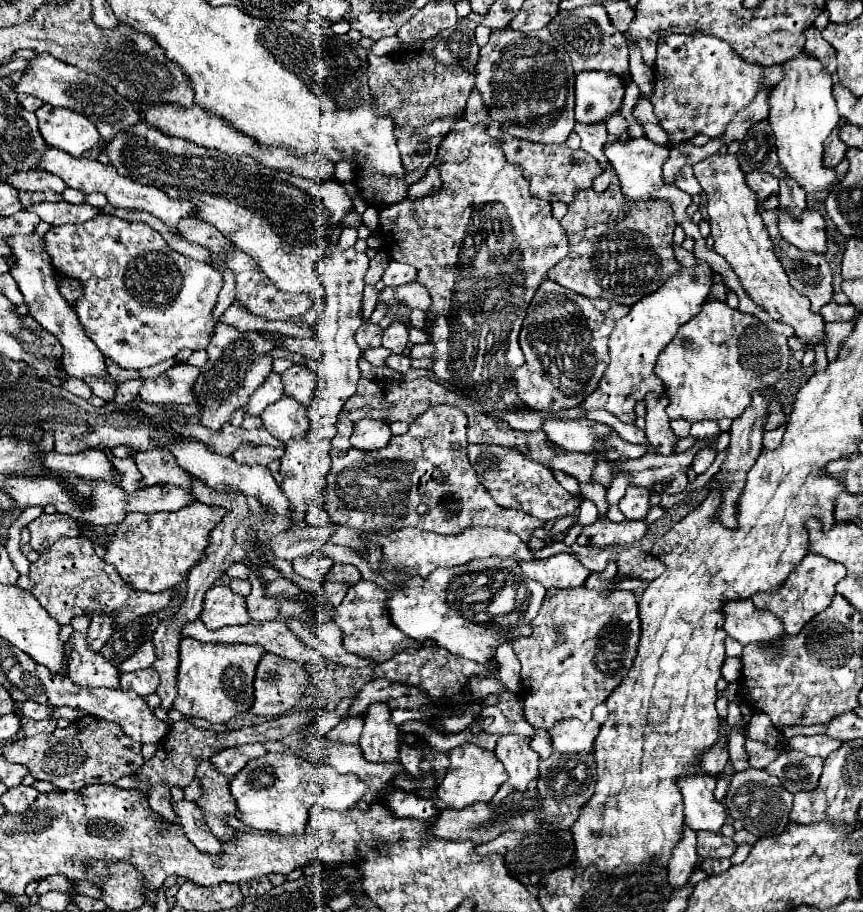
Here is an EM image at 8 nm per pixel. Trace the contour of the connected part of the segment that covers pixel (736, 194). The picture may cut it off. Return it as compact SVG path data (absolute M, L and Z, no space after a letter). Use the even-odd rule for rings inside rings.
M714 153L694 165L694 175L708 197L708 217L712 227L710 235L714 237L714 251L732 265L750 299L760 305L772 319L790 325L796 337L808 349L814 349L816 345L822 345L826 349L826 321L822 319L822 315L810 311L808 297L790 287L786 271L782 269L782 263L774 253L774 243L770 241L768 227L758 215L758 197L744 181L738 157Z

